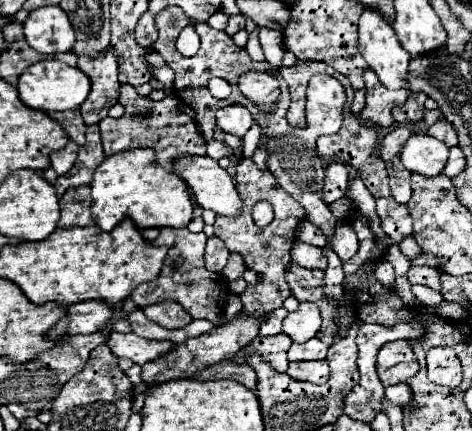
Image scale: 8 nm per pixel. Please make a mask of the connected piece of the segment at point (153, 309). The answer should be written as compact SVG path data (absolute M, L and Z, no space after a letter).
M163 301L163 303L149 305L149 307L143 309L143 313L151 321L155 321L157 325L161 325L165 329L181 329L181 327L185 327L193 321L191 315L179 303L173 303L173 301Z

